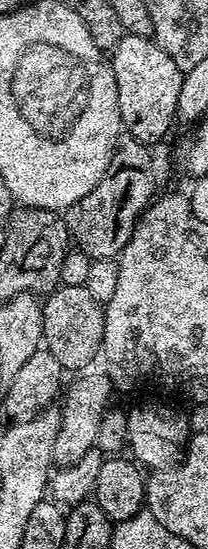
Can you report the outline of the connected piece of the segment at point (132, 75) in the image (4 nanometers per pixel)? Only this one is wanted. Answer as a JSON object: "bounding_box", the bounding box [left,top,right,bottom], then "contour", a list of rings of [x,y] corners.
{"bounding_box":[109,35,184,147],"contour":[[[125,35],[121,43],[109,57],[113,67],[113,75],[117,79],[117,103],[121,107],[121,119],[126,136],[137,139],[141,144],[155,147],[155,144],[171,129],[171,124],[177,121],[177,99],[181,95],[181,83],[183,82],[184,70],[169,59],[169,55],[150,37],[132,37]]]}

